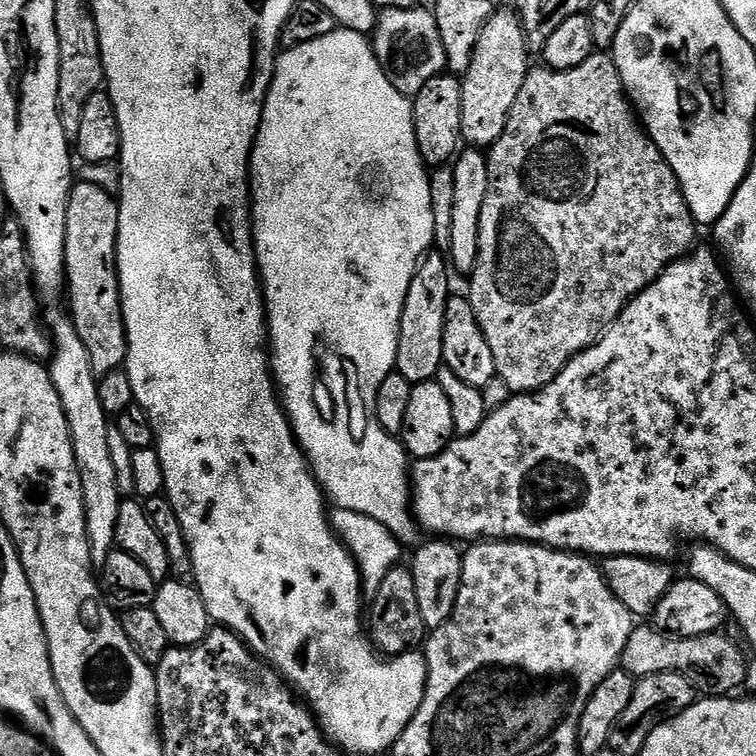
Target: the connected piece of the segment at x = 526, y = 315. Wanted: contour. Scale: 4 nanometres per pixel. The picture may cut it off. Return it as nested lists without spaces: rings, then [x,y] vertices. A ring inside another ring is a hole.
[[[594,54],[594,55],[592,55],[592,56],[591,56],[591,57],[590,57],[590,58],[586,58],[586,62],[582,62],[582,66],[574,66],[574,67],[573,67],[573,68],[571,68],[571,69],[570,69],[570,70],[558,70],[558,71],[557,71],[557,72],[556,72],[556,71],[554,71],[554,70],[553,70],[553,68],[549,68],[549,67],[547,67],[547,66],[539,66],[539,67],[540,67],[540,68],[536,68],[536,67],[533,67],[533,68],[532,68],[532,69],[531,69],[531,71],[529,71],[529,73],[528,73],[528,77],[527,77],[527,78],[526,78],[526,82],[522,82],[522,90],[518,90],[518,98],[514,98],[514,106],[513,106],[513,107],[512,107],[512,109],[510,109],[510,111],[508,111],[508,121],[507,121],[507,122],[506,122],[506,130],[502,130],[502,138],[498,138],[498,142],[494,142],[494,143],[493,143],[493,144],[492,144],[492,147],[491,147],[491,148],[489,148],[489,149],[487,149],[487,152],[486,152],[486,155],[487,155],[487,158],[488,158],[488,169],[489,169],[489,170],[490,170],[490,186],[489,186],[489,187],[488,187],[488,189],[487,189],[487,190],[486,190],[486,202],[482,202],[482,218],[481,218],[481,219],[480,219],[480,229],[479,229],[479,230],[478,230],[478,262],[477,262],[477,263],[476,263],[476,268],[475,268],[475,270],[474,270],[474,271],[472,271],[472,272],[471,272],[471,274],[470,274],[470,280],[472,280],[472,285],[470,285],[470,286],[469,286],[469,288],[468,288],[468,289],[466,289],[466,295],[467,295],[467,298],[468,298],[468,301],[469,301],[469,302],[471,302],[471,303],[472,303],[472,305],[473,305],[473,306],[474,306],[474,314],[475,314],[475,315],[476,315],[476,317],[477,317],[477,318],[478,318],[478,326],[482,326],[482,334],[486,334],[486,342],[490,342],[490,350],[491,350],[491,352],[492,352],[492,353],[493,353],[493,354],[494,354],[494,366],[495,366],[495,367],[496,367],[496,374],[497,374],[497,377],[498,377],[498,380],[499,380],[499,383],[501,383],[501,382],[502,382],[502,383],[504,383],[504,384],[505,384],[505,386],[506,386],[506,387],[508,387],[508,388],[509,388],[509,389],[508,389],[508,390],[507,390],[507,391],[508,391],[508,392],[509,392],[509,393],[512,393],[512,394],[531,394],[531,393],[533,393],[533,392],[538,392],[538,391],[540,391],[540,389],[541,389],[541,388],[544,388],[544,387],[545,387],[545,386],[547,386],[547,384],[549,384],[549,383],[550,383],[550,382],[554,382],[554,378],[558,378],[558,374],[559,374],[559,373],[560,373],[560,371],[561,371],[561,370],[562,370],[562,369],[564,369],[564,367],[566,367],[566,365],[568,365],[568,364],[569,364],[569,362],[570,362],[570,361],[571,361],[571,360],[572,360],[572,359],[574,359],[574,358],[575,358],[575,356],[577,356],[577,355],[578,355],[578,354],[582,354],[582,353],[583,353],[583,352],[585,352],[585,351],[586,351],[586,350],[587,350],[587,349],[588,349],[588,348],[589,348],[589,347],[590,347],[590,346],[594,346],[594,345],[595,345],[595,344],[596,344],[596,343],[598,343],[598,342],[599,342],[599,341],[600,341],[600,339],[601,339],[601,338],[603,338],[603,337],[604,337],[604,335],[606,335],[606,333],[607,333],[607,331],[608,331],[608,328],[609,328],[609,326],[611,326],[611,325],[612,325],[612,324],[613,324],[613,322],[614,322],[614,321],[615,321],[615,320],[617,320],[617,319],[618,319],[618,318],[619,318],[619,316],[620,316],[620,315],[621,315],[621,314],[622,314],[622,310],[623,310],[623,309],[624,309],[624,308],[625,308],[625,307],[626,307],[626,306],[627,306],[627,305],[628,305],[628,304],[629,304],[629,303],[630,303],[630,301],[632,301],[632,299],[633,299],[633,298],[634,298],[634,297],[636,297],[636,295],[637,295],[637,294],[639,294],[639,293],[640,293],[640,292],[641,292],[641,291],[642,291],[642,290],[646,290],[646,289],[647,289],[647,288],[649,288],[649,286],[651,286],[651,285],[652,285],[652,283],[653,283],[653,282],[654,282],[654,281],[656,281],[656,279],[657,279],[657,278],[659,278],[659,276],[661,276],[661,274],[663,274],[663,272],[664,272],[664,271],[666,271],[666,269],[667,269],[667,268],[668,268],[668,267],[670,267],[670,265],[671,265],[671,264],[673,264],[673,263],[674,263],[674,261],[675,261],[675,260],[683,260],[683,259],[684,259],[684,257],[685,257],[685,256],[687,256],[687,255],[689,255],[689,253],[691,253],[691,252],[692,252],[692,251],[693,251],[693,248],[694,248],[694,245],[695,245],[695,244],[696,244],[696,243],[697,243],[697,241],[696,241],[696,242],[695,242],[695,240],[696,240],[696,231],[698,231],[698,225],[697,225],[697,222],[696,222],[696,219],[695,219],[695,218],[693,218],[693,217],[692,217],[692,211],[691,211],[691,210],[690,210],[690,209],[688,209],[688,203],[687,203],[687,202],[686,202],[686,198],[685,198],[685,197],[684,197],[684,195],[683,195],[683,194],[682,194],[682,186],[681,186],[681,185],[680,185],[680,183],[679,183],[679,182],[678,182],[678,178],[677,178],[677,177],[676,177],[676,175],[675,175],[675,174],[674,174],[674,170],[673,170],[673,169],[672,169],[672,167],[670,167],[670,166],[669,166],[669,165],[668,165],[668,164],[667,164],[667,163],[666,163],[666,162],[665,162],[665,160],[664,160],[664,156],[663,156],[663,155],[662,155],[662,153],[660,153],[660,151],[659,151],[659,150],[658,150],[658,146],[657,146],[657,145],[656,145],[656,144],[655,144],[655,143],[654,143],[654,141],[652,141],[652,139],[650,139],[650,138],[649,138],[649,136],[648,136],[648,134],[647,134],[647,132],[645,132],[645,130],[644,130],[644,125],[643,125],[643,124],[641,124],[641,123],[640,123],[640,121],[639,121],[639,119],[638,119],[638,117],[637,117],[637,115],[636,115],[636,113],[635,113],[635,111],[634,111],[634,109],[633,109],[633,107],[632,107],[632,105],[631,105],[631,103],[630,103],[630,101],[629,101],[629,99],[628,99],[628,97],[627,97],[627,95],[626,95],[626,93],[625,93],[625,91],[624,91],[624,83],[623,83],[623,82],[622,82],[622,78],[621,78],[621,77],[620,77],[620,75],[619,75],[619,74],[618,74],[618,66],[617,66],[617,65],[616,65],[616,61],[615,61],[615,60],[613,60],[613,59],[612,59],[612,57],[611,57],[611,55],[608,55],[608,54]]]

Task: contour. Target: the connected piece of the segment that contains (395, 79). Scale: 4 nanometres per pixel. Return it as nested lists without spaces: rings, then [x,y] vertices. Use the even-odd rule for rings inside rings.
[[[426,8],[387,9],[377,19],[376,30],[370,36],[372,49],[376,51],[386,78],[390,78],[394,90],[409,98],[415,98],[430,78],[441,75],[448,66],[446,50],[442,50],[442,34],[438,34],[436,13],[429,9],[427,12]]]

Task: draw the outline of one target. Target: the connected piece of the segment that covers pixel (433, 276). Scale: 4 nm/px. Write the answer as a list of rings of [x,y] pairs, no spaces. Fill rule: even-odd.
[[[429,251],[416,268],[410,290],[406,294],[400,319],[395,371],[400,372],[402,378],[406,378],[406,382],[411,384],[435,380],[438,370],[444,367],[442,330],[446,326],[446,302],[450,295],[448,272],[450,273],[449,261],[439,251]]]

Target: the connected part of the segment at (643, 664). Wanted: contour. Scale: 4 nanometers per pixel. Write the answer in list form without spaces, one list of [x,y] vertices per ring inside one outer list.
[[[655,626],[649,628],[633,627],[630,638],[626,638],[626,650],[622,650],[619,667],[634,678],[658,674],[659,672],[683,672],[696,685],[701,693],[711,694],[716,698],[724,698],[735,688],[744,688],[749,657],[744,656],[745,649],[735,644],[730,637],[720,632],[712,632],[709,636],[669,636]]]

